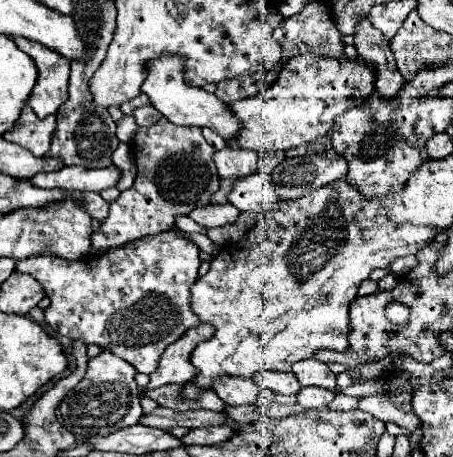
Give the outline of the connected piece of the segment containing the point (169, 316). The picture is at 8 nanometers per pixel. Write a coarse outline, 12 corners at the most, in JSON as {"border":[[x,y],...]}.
{"border":[[174,229],[100,257],[16,263],[56,333],[140,373],[200,323]]}

